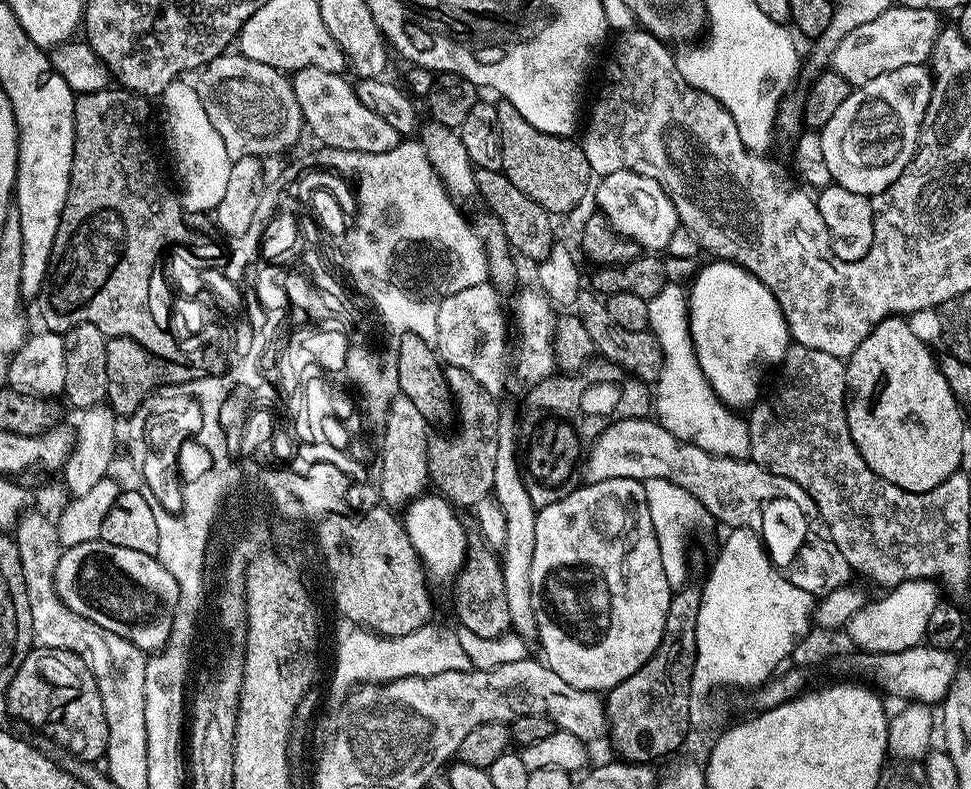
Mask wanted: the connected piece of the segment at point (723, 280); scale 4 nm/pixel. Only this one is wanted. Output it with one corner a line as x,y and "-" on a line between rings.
716,258
711,262
713,264
706,265
692,284
692,293
688,296
686,309
686,332
692,341
694,360
699,373
708,380
716,395
733,410
748,410
761,399
760,383
763,382
764,375
784,361
784,355
790,347
788,324
774,294
758,277
731,260

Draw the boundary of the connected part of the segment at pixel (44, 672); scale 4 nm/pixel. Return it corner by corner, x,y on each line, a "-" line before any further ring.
35,647
29,650
22,666
18,668
18,674
14,676
6,693
8,699
8,712
17,716
24,724
45,732
56,744
61,744
68,752
76,755
80,762
96,762
105,755
107,750
107,722
103,713
103,700
100,689
101,681
96,681
94,673
86,674
80,668
72,668
76,662
68,648
42,648

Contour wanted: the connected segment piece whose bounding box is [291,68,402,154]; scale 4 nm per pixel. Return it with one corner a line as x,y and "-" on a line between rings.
303,68
291,77
294,98
304,115
304,123
309,133
313,132
325,148
337,148
347,152
382,154
394,150
402,143
402,136
390,126
390,122
379,117
369,107
364,106
356,96
355,87
344,81
339,72
327,72
317,68

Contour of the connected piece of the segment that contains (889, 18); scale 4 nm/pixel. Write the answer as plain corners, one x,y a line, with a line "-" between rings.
893,6
872,22
863,23
842,38
830,57
831,71
842,74
853,86
902,66
927,65
942,31
941,13
934,8

